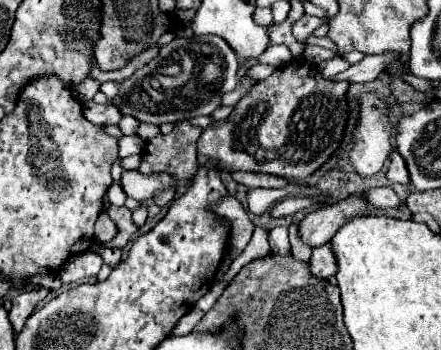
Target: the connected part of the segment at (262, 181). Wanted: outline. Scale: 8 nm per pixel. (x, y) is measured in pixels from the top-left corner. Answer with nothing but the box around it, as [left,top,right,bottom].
[232,171,288,187]

